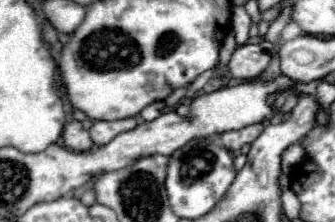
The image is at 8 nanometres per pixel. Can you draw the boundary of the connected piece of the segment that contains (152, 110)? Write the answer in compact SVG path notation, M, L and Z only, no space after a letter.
M154 102L154 104L146 106L146 108L140 112L140 118L142 118L142 120L154 120L154 118L158 118L158 116L164 112L164 108L166 108L164 102Z

